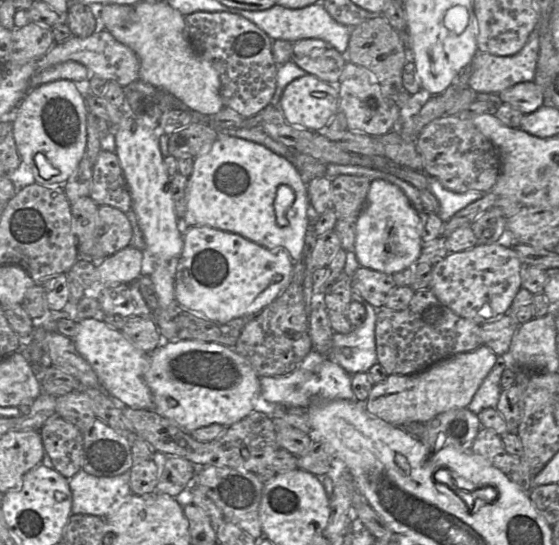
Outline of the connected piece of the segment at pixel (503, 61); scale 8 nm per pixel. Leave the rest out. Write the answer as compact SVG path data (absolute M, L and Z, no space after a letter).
M537 23L524 47L511 56L477 52L473 58L468 88L477 93L499 94L522 82L534 81L539 56Z

